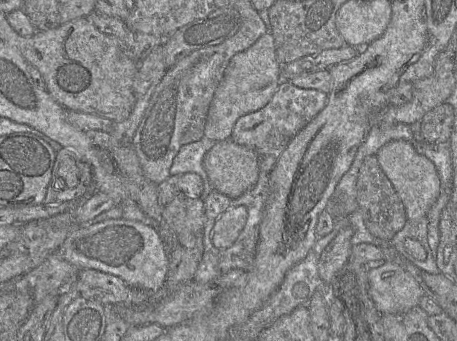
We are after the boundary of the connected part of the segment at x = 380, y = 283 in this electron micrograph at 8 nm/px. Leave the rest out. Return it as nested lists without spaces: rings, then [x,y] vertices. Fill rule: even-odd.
[[[384,260],[384,263],[368,271],[368,293],[377,310],[382,314],[400,314],[418,306],[425,294],[415,278],[401,265],[393,261]]]

